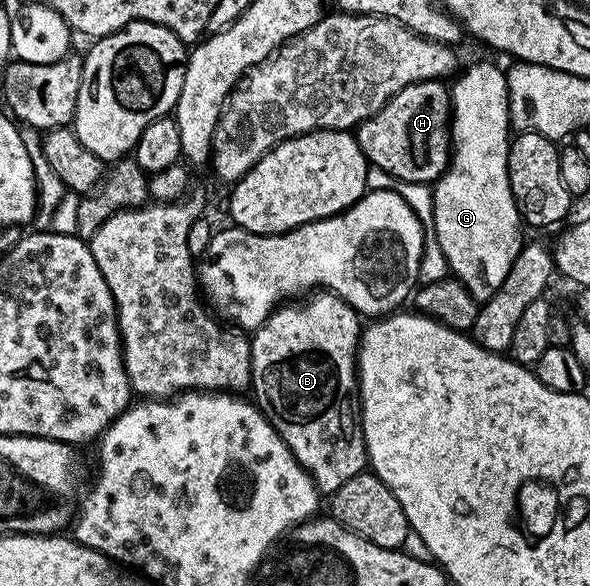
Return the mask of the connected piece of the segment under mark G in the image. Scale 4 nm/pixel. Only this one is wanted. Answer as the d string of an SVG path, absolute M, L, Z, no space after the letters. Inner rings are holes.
M475 63L475 64L473 64L473 65L472 65L472 67L467 67L467 68L465 68L465 69L464 69L464 71L463 71L463 72L462 72L462 71L463 71L463 68L462 68L462 70L460 70L460 71L459 71L459 72L458 72L458 75L457 75L457 78L456 78L456 79L455 79L455 80L454 80L454 82L455 82L455 81L456 81L456 83L455 83L455 84L454 84L454 83L453 83L453 82L452 82L452 83L451 83L451 84L450 84L450 87L449 87L449 90L450 90L450 93L451 93L451 149L452 149L452 153L451 153L451 161L450 161L450 164L449 164L449 166L448 166L448 168L447 168L447 171L446 171L446 172L445 172L445 174L444 174L444 175L442 175L442 177L441 177L441 178L439 178L439 180L438 180L438 181L437 181L437 182L436 182L436 183L435 183L435 184L434 184L434 187L433 187L433 194L434 194L434 196L435 196L435 217L434 217L434 220L433 220L433 228L434 228L434 227L435 227L435 231L433 231L433 238L434 238L434 239L435 239L435 240L437 240L437 242L438 242L438 243L439 243L439 244L440 244L440 245L441 245L441 253L445 253L445 257L446 257L446 258L447 258L447 266L448 266L448 268L449 268L449 271L450 271L450 274L451 274L451 275L452 275L452 276L454 276L454 278L456 278L456 279L459 279L459 280L461 280L461 282L463 282L463 284L464 284L464 285L466 285L466 287L467 287L467 288L468 288L468 289L469 289L469 290L470 290L470 291L471 291L471 292L472 292L472 293L473 293L473 297L474 297L474 298L475 298L475 299L477 299L477 300L480 300L480 301L482 301L482 300L485 300L485 299L488 299L488 298L489 298L489 297L493 297L493 293L497 293L497 289L501 289L501 281L505 281L505 277L509 277L509 269L510 269L510 268L511 268L511 266L512 266L512 265L513 265L513 261L514 261L514 260L515 260L515 259L516 259L516 258L517 258L517 256L518 256L518 255L519 255L519 249L520 249L520 246L521 246L521 240L519 240L519 227L520 227L520 228L521 228L521 216L520 216L520 214L519 214L519 210L518 210L518 209L517 209L517 205L516 205L516 204L515 204L515 198L514 198L514 197L513 197L513 193L512 193L512 192L511 192L511 186L510 186L510 185L509 185L509 173L508 173L508 172L507 172L507 158L508 158L508 157L509 157L509 149L510 149L510 148L511 148L511 141L512 141L512 135L513 135L513 128L512 128L512 125L511 125L511 116L510 116L510 115L508 115L508 114L506 114L506 112L507 112L507 110L508 110L508 109L509 109L509 101L508 101L508 100L507 100L507 99L506 99L506 98L505 98L505 97L503 97L503 96L506 96L506 94L507 94L507 73L506 73L506 70L504 70L504 68L503 68L503 67L502 67L502 66L501 66L501 67L500 67L500 68L499 68L499 67L498 67L498 65L497 65L497 64L495 64L495 63ZM467 95L471 95L471 103L463 103L463 102L465 102L465 101L466 101L466 99L467 99ZM487 95L499 95L499 97L503 97L503 98L500 98L500 99L499 99L499 111L500 111L500 112L503 112L503 114L500 114L500 115L501 115L501 117L500 117L500 119L499 119L499 127L491 127L491 126L493 126L493 125L494 125L494 123L495 123L495 103L494 103L494 101L493 101L493 100L491 100L491 99L490 99L490 97L489 97L489 96L487 96Z

